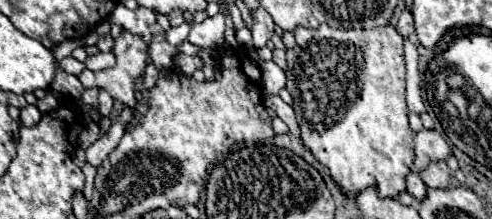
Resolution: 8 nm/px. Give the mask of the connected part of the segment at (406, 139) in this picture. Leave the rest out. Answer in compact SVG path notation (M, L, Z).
M321 25L317 29L305 29L299 27L295 31L295 41L297 47L295 49L287 49L287 89L293 95L293 109L297 115L297 123L301 129L301 141L303 145L315 155L315 159L325 165L329 169L331 179L335 181L335 185L339 187L339 191L343 195L347 195L349 199L355 199L363 189L367 187L375 187L379 197L389 197L389 199L397 199L401 191L405 191L405 177L411 173L413 167L413 139L415 133L409 127L407 121L407 103L405 103L405 61L403 61L403 37L395 31L395 27L391 25L383 25L383 27L375 27L369 31L341 31L341 29L333 29L329 25Z

